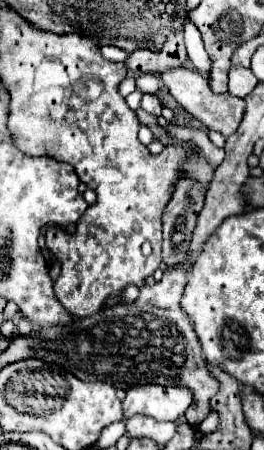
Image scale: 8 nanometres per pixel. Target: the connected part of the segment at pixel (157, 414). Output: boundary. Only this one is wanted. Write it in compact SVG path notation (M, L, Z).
M133 385L127 389L127 395L123 399L123 415L125 419L133 415L147 415L155 421L177 421L183 417L191 401L193 393L183 385Z

